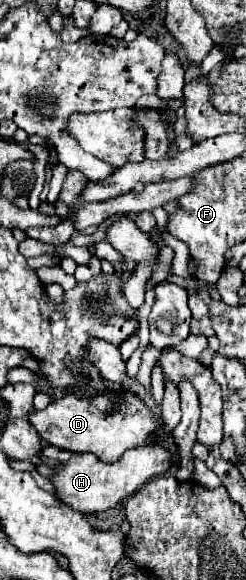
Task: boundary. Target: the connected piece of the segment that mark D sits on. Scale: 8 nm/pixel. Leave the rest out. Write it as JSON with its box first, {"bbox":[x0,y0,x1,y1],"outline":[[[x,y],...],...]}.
{"bbox":[28,391,160,463],"outline":[[[106,391],[96,399],[80,399],[66,393],[54,399],[44,411],[32,411],[28,421],[40,433],[40,439],[72,453],[92,453],[104,463],[114,463],[126,449],[144,445],[150,435],[160,427],[160,419],[154,417],[142,401],[126,391]]]}

